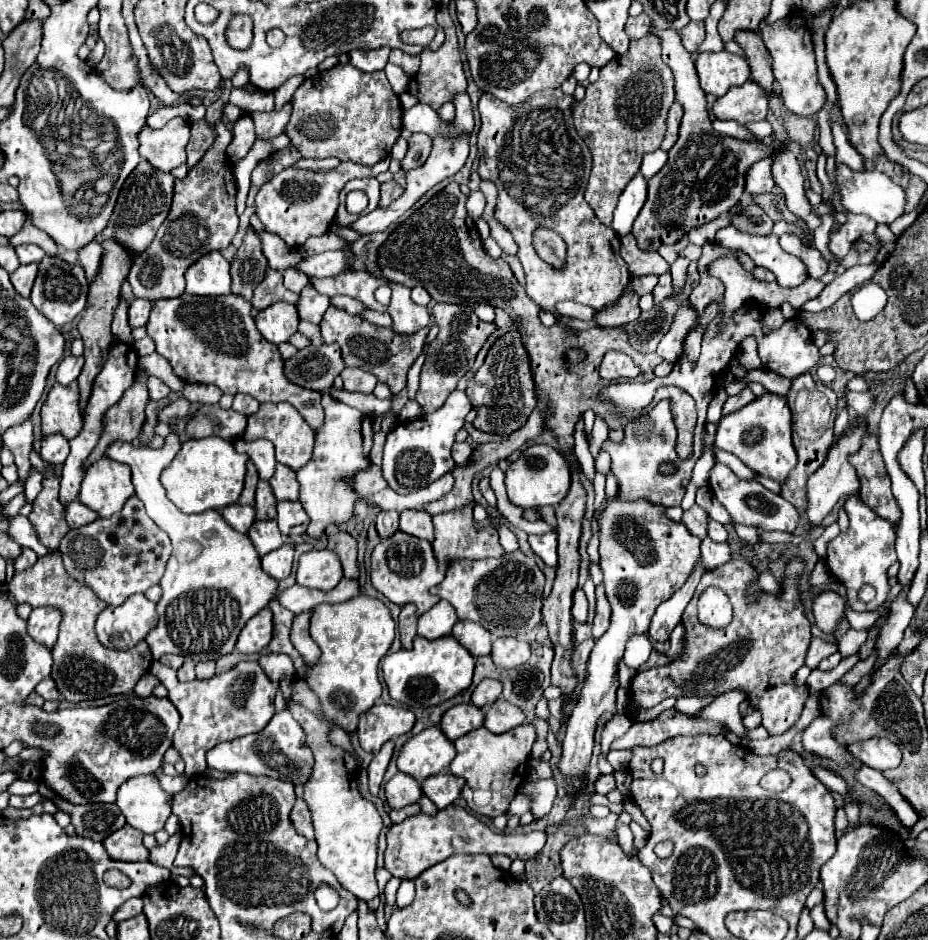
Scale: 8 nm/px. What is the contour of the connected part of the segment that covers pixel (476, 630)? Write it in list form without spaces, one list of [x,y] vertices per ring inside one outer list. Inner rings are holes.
[[[457,622],[451,630],[451,634],[477,658],[477,656],[485,656],[491,652],[491,640],[489,640],[489,630],[485,630],[483,626],[475,624],[475,622]]]

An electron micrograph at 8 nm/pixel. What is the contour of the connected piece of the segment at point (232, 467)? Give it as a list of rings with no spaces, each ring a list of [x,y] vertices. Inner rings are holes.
[[[213,438],[187,440],[183,442],[179,454],[173,462],[163,470],[161,484],[167,490],[167,498],[183,512],[183,514],[199,514],[205,510],[219,510],[229,504],[235,504],[243,490],[245,464],[249,456],[239,454],[231,442]]]

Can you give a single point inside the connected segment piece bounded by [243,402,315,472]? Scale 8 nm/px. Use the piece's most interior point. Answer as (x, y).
(281, 424)

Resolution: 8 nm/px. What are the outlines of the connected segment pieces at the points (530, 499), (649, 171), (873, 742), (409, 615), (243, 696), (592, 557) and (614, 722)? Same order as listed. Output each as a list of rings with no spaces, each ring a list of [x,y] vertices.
[[[531,444],[527,446],[521,456],[511,462],[509,470],[505,472],[505,486],[511,504],[527,510],[527,508],[541,508],[541,506],[557,506],[569,492],[569,464],[565,458],[547,444]]]
[[[655,150],[651,154],[645,154],[643,156],[643,164],[641,164],[641,174],[645,180],[653,178],[663,166],[665,166],[665,160],[667,160],[667,154],[663,150]]]
[[[869,738],[861,740],[849,746],[849,752],[859,758],[865,766],[875,768],[875,770],[889,770],[897,768],[901,764],[901,750],[897,744],[885,738]]]
[[[405,604],[401,608],[401,614],[399,614],[399,634],[401,634],[403,648],[409,650],[413,646],[413,638],[417,634],[417,614],[415,614],[415,606],[413,604]]]
[[[153,662],[151,672],[169,690],[169,700],[181,714],[181,724],[173,736],[173,748],[183,756],[187,778],[205,772],[205,754],[213,746],[239,736],[261,732],[275,714],[273,700],[279,686],[269,680],[257,662],[239,662],[235,668],[221,672],[211,680],[193,682],[179,682],[175,670],[159,662]]]
[[[599,532],[593,534],[587,546],[587,554],[589,554],[589,564],[599,564]]]
[[[617,712],[611,720],[605,722],[603,732],[601,732],[601,750],[605,756],[607,756],[609,752],[611,742],[613,742],[615,738],[623,736],[623,734],[631,728],[631,724],[633,724],[633,720],[631,720],[627,714],[619,714],[619,712]]]

